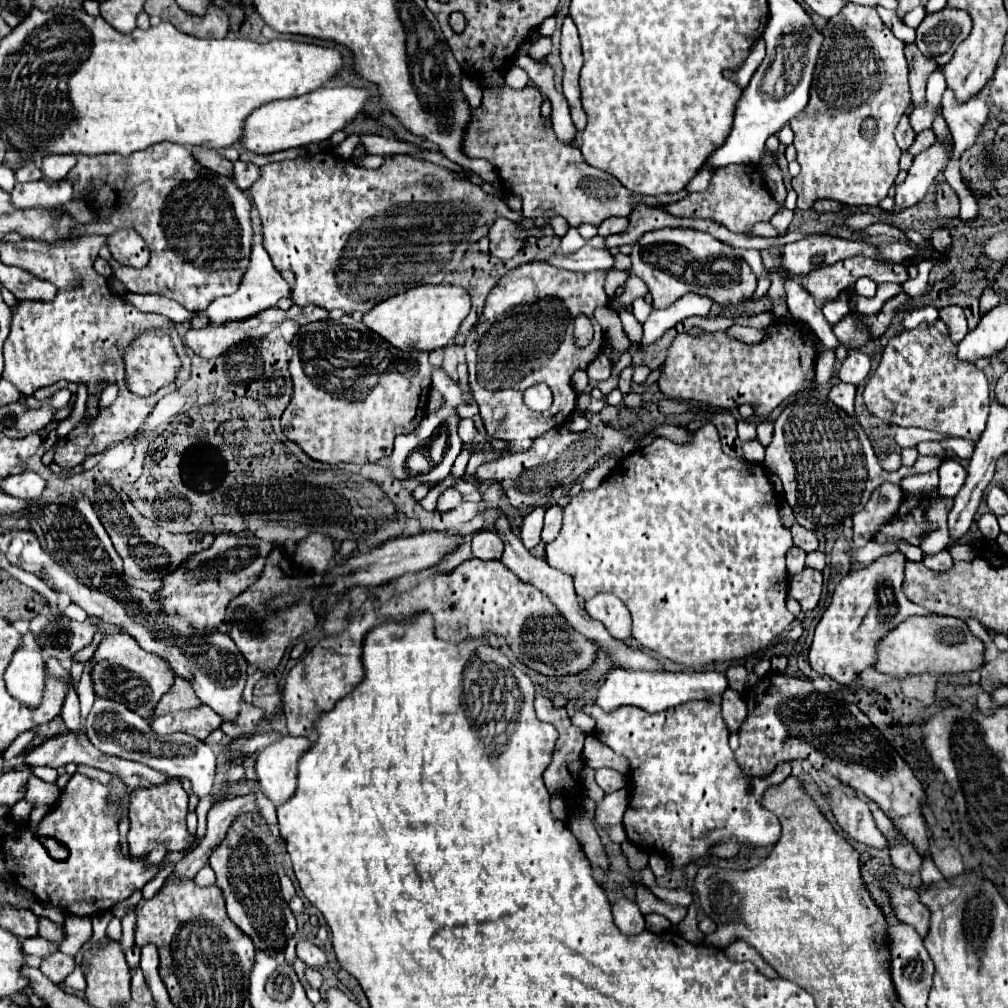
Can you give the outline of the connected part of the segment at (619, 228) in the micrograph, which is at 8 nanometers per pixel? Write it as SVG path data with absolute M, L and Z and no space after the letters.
M606 218L606 222L602 222L598 226L598 234L604 238L604 236L610 236L610 234L620 234L628 228L628 218Z

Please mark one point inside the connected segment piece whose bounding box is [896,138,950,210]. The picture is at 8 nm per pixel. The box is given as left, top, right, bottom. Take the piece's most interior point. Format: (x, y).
(927, 165)

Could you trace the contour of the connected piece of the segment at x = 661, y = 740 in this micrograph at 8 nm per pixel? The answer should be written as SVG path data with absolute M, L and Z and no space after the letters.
M690 700L682 706L650 714L636 706L622 706L612 712L604 712L596 702L584 704L582 712L590 714L596 720L592 736L602 744L610 746L616 754L626 756L630 762L630 772L626 776L630 792L630 804L624 812L624 830L628 840L646 854L658 854L672 858L672 868L680 870L692 860L710 858L710 850L718 844L736 840L740 846L766 848L778 842L780 822L778 818L762 806L764 792L770 786L778 786L790 776L790 762L780 762L768 778L748 778L740 772L734 752L728 746L728 726L722 718L718 704L710 700Z

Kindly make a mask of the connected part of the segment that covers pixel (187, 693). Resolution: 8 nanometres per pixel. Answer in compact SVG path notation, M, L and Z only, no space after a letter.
M174 676L172 690L166 692L160 698L160 702L154 708L154 712L152 712L150 718L154 720L154 718L158 718L162 714L174 714L174 712L182 712L182 710L194 710L194 708L200 708L200 706L202 706L202 702L194 694L194 690L190 686L190 680Z

